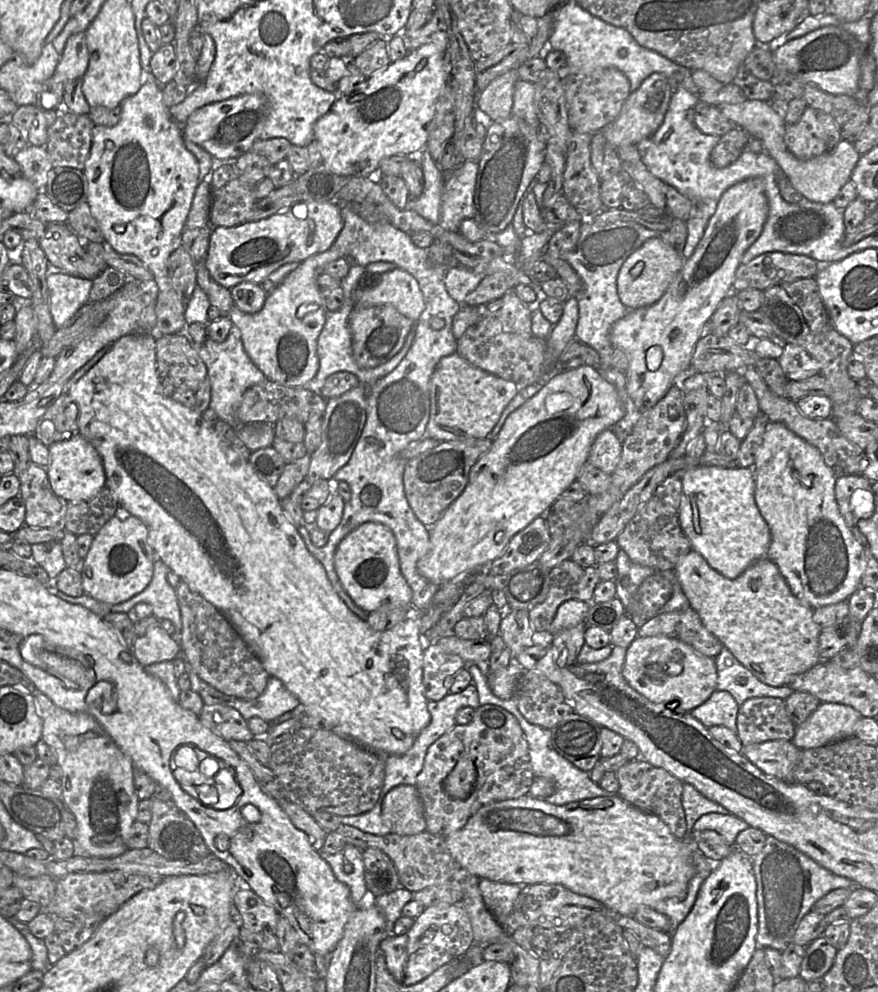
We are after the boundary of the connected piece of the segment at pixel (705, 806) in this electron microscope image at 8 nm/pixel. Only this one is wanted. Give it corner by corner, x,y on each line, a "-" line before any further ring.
683,782
681,802
685,813
688,836
682,839
690,839
693,826
702,815
708,813
731,814
720,804
702,795
689,783

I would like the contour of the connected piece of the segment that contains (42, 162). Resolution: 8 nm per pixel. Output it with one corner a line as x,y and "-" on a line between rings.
27,145
13,158
21,167
23,176
31,181
39,191
43,191
48,180
48,173
53,168
45,146

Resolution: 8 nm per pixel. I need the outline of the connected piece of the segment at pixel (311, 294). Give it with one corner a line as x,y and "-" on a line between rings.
332,245
327,251
302,261
267,295
263,308
257,313
245,313
235,305
230,309
228,316
241,332
245,352
266,379
286,387
304,387
317,374
317,341
328,311
321,298
317,277
328,263
341,257
342,252

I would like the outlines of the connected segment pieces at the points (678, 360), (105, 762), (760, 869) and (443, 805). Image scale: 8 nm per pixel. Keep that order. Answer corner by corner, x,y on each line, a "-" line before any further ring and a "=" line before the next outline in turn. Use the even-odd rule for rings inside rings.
749,178
727,189
718,200
716,211
692,256
684,260
663,296
650,306
629,310
612,326
610,341
614,348
623,350
629,360
625,371
626,390
640,410
653,407
671,388
675,376
690,367
697,341
716,308
732,293
741,258
760,236
767,216
768,201
763,179
-
656,346
661,348
663,358
656,370
649,370
646,352
=
39,690
33,693
39,715
43,722
41,739
57,756
57,764
62,769
60,783
62,800
76,819
76,855
93,858
115,858
128,850
129,830
136,821
139,799
133,786
133,763
117,746
111,736
98,721
86,713
71,713
55,705
=
770,835
767,836
762,851
751,859
757,884
757,933
755,937
757,948
768,947
782,952
792,943
793,935
800,921
817,900
835,889
856,887
852,880
833,874
806,854
=
480,705
475,709
474,718
469,724
456,724
448,733
441,736
428,748
424,766
416,781
416,788
424,806
426,831
435,836
447,837
462,829
469,818
484,805
528,795
533,780
534,774
530,763
528,743
515,716
496,705
-
461,758
472,760
477,770
475,785
470,796
465,800
450,797
443,788
444,780

